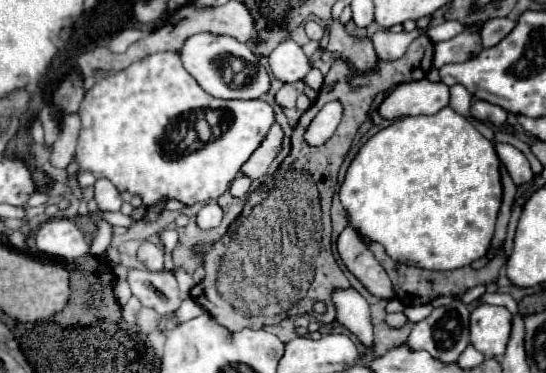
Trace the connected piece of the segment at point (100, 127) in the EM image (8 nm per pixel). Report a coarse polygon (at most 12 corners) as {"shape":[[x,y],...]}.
{"shape":[[178,52],[86,92],[78,174],[220,198],[274,124]]}

